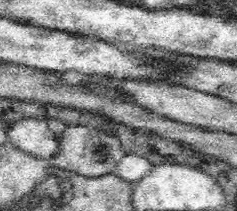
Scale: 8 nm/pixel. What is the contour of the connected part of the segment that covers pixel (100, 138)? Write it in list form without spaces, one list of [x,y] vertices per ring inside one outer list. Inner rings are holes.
[[[69,126],[61,134],[57,134],[57,141],[59,141],[59,154],[49,158],[51,165],[75,171],[86,177],[100,177],[113,173],[125,155],[117,137],[109,135],[107,131],[99,132],[89,126]]]

